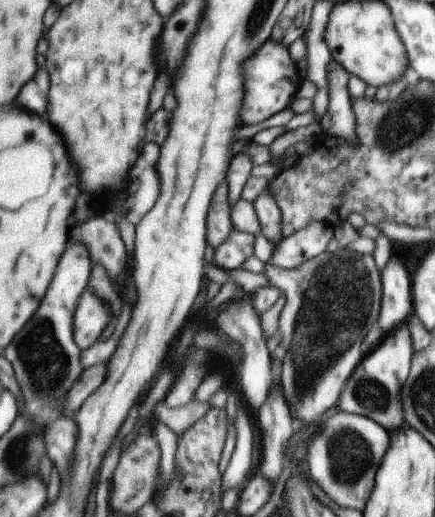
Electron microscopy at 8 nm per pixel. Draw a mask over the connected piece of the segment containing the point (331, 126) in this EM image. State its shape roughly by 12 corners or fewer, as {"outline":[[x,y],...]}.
{"outline":[[328,67],[331,103],[322,131],[359,145],[357,115],[347,89],[352,75]]}

